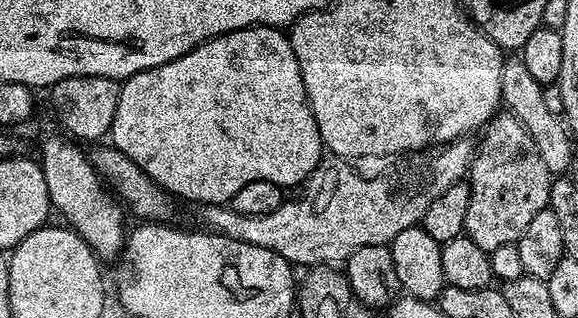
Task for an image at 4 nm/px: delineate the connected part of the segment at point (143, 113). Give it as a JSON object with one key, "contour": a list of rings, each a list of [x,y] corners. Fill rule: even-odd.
{"contour":[[[247,27],[243,31],[231,31],[227,35],[218,35],[209,39],[200,47],[193,48],[172,63],[154,67],[148,71],[139,71],[122,80],[117,101],[117,113],[113,113],[113,123],[109,132],[110,146],[121,149],[129,161],[133,161],[157,186],[163,188],[176,200],[188,199],[198,205],[230,204],[233,193],[238,193],[249,181],[273,181],[278,187],[298,188],[306,183],[307,178],[317,169],[319,160],[324,158],[325,148],[317,121],[313,121],[313,109],[305,93],[305,81],[301,81],[301,65],[297,65],[297,53],[293,53],[290,38],[282,30],[274,27]]]}

